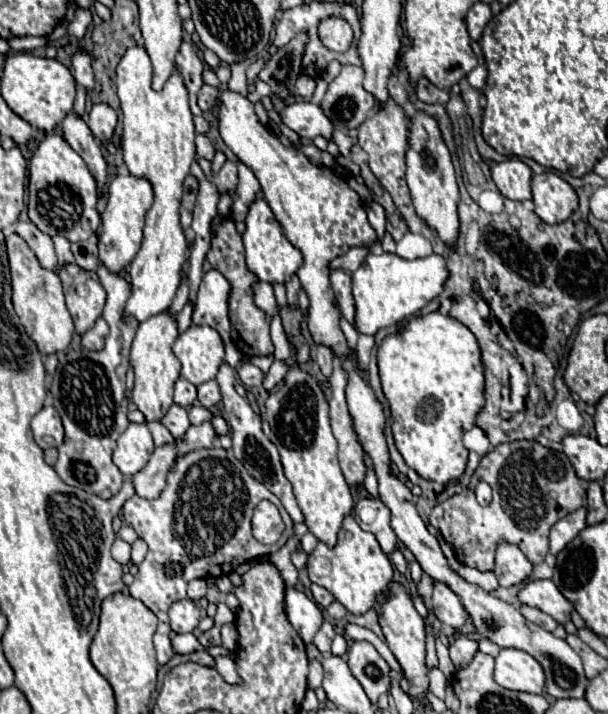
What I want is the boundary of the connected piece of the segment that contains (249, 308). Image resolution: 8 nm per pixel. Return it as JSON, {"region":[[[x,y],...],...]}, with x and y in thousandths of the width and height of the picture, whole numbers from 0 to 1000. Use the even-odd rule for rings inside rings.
{"region":[[[352,303],[352,308],[349,308],[349,342],[345,342],[345,350],[339,356],[339,364],[349,370],[349,375],[355,375],[378,395],[375,434],[378,434],[378,451],[382,451],[382,462],[385,462],[385,473],[382,473],[385,482],[405,499],[444,499],[451,493],[451,485],[444,476],[444,443],[418,426],[414,401],[424,392],[405,375],[401,350],[398,350],[398,331],[388,325],[385,311],[378,305]]]}

